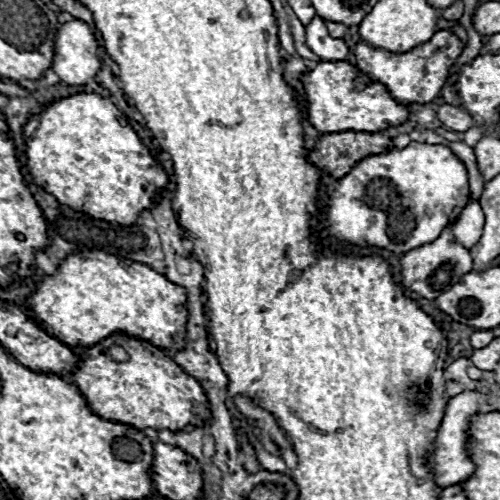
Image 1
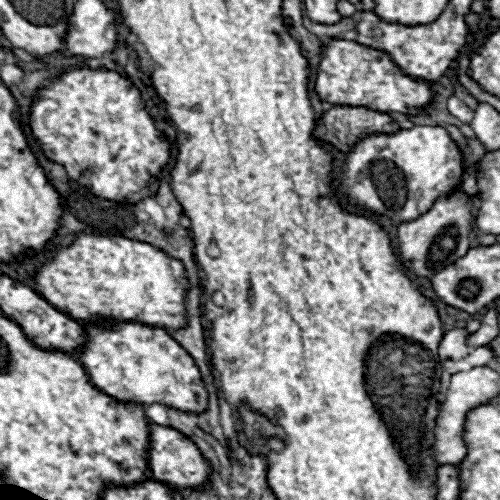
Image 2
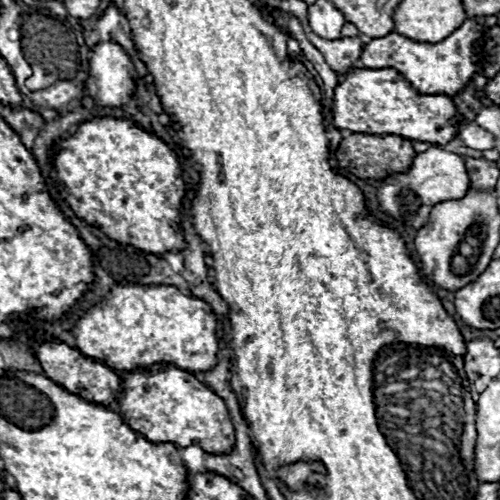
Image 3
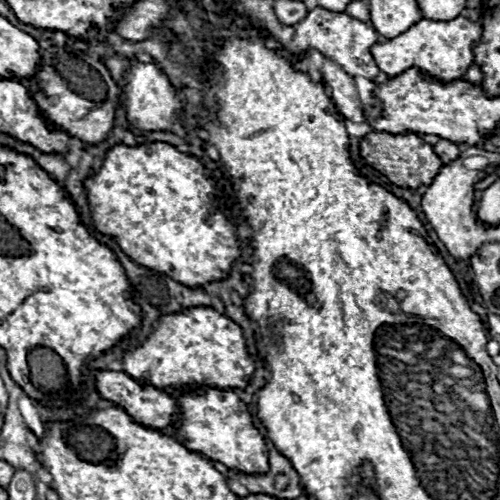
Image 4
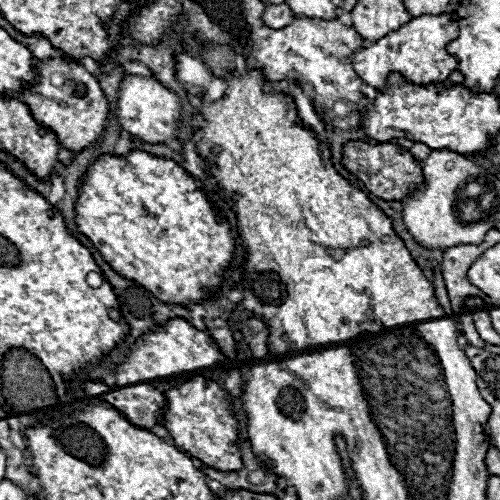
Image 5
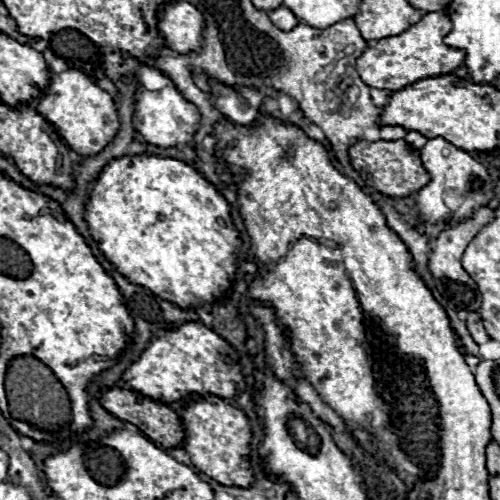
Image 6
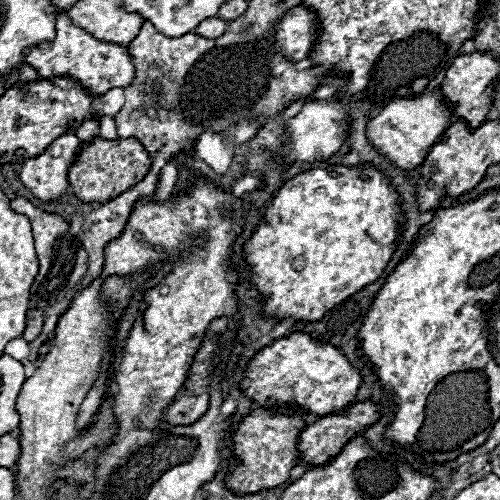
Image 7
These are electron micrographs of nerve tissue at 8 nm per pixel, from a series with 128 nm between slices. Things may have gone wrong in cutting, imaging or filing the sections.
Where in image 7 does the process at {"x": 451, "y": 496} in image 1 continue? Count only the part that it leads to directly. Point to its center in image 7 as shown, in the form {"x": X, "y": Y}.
{"x": 4, "y": 452}

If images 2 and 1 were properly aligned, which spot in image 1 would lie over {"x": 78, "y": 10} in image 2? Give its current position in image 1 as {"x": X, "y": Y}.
{"x": 72, "y": 45}

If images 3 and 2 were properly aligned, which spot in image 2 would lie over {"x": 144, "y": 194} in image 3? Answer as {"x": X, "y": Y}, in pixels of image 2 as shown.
{"x": 130, "y": 158}

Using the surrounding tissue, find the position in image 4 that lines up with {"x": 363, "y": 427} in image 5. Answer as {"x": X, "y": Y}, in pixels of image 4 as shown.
{"x": 396, "y": 440}

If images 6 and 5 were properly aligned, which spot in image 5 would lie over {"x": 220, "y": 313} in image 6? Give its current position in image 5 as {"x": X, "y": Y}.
{"x": 222, "y": 326}

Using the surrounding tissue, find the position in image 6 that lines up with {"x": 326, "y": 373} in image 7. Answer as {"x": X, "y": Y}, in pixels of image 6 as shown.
{"x": 173, "y": 373}

